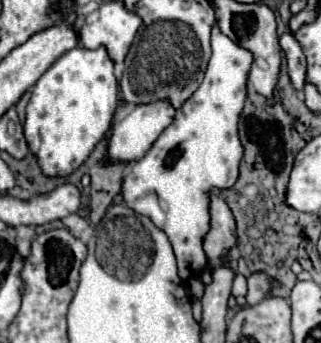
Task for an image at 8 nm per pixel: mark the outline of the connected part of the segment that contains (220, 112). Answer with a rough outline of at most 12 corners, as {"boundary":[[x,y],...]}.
{"boundary":[[214,25],[202,85],[122,197],[168,235],[182,281],[206,267],[212,189],[244,155],[252,53]]}

